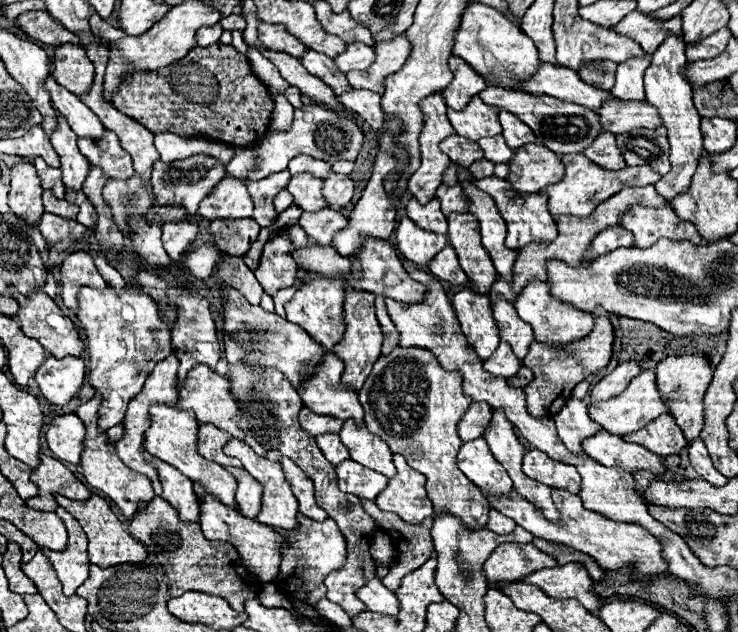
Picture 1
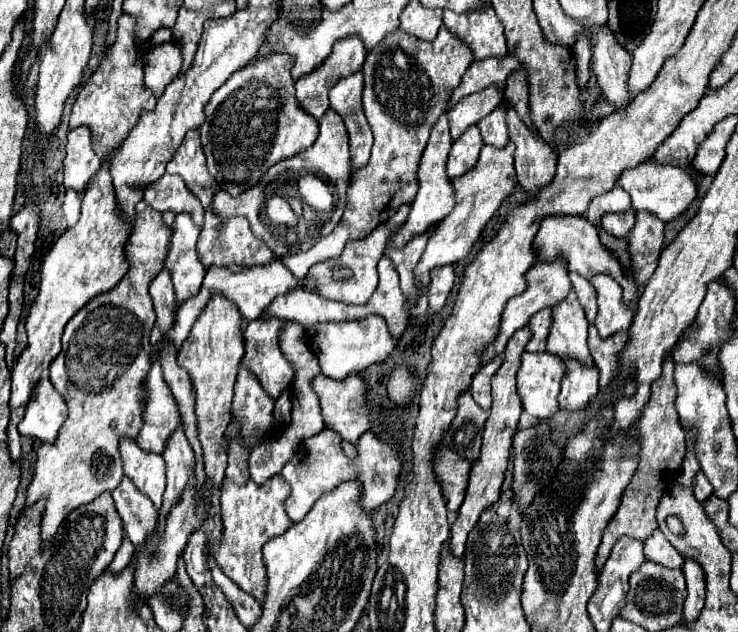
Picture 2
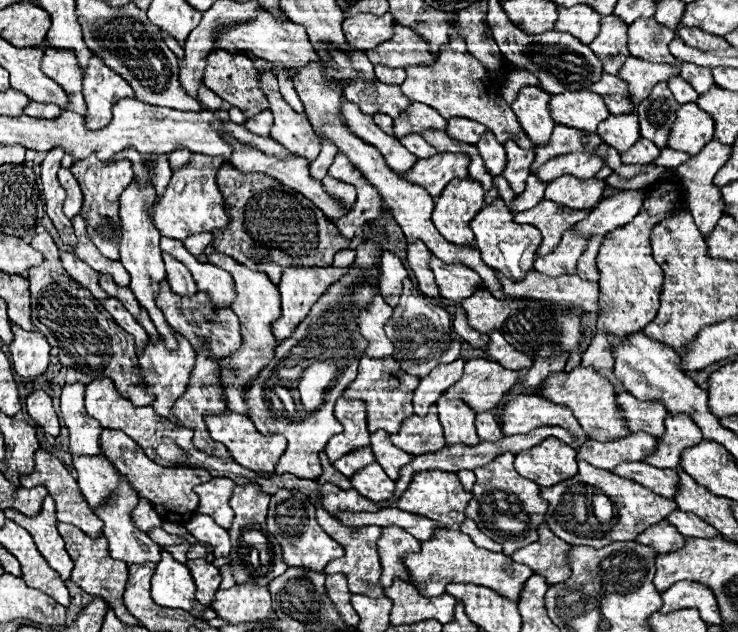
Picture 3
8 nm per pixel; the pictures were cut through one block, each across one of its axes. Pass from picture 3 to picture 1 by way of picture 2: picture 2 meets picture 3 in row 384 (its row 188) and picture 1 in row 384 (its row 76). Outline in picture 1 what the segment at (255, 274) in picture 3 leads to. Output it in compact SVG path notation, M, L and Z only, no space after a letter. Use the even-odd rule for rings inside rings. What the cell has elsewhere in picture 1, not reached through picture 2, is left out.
M238 362L234 366L228 366L228 382L230 382L230 392L232 392L234 400L238 402L240 428L246 434L244 442L250 444L250 448L258 456L266 456L270 450L280 450L290 460L294 460L306 472L306 476L310 476L314 480L318 506L322 506L328 512L328 516L334 518L334 522L338 524L340 532L346 538L348 558L340 570L334 570L324 580L324 584L328 588L326 598L330 602L342 606L346 610L346 614L354 616L354 614L364 612L364 604L358 602L356 590L362 588L370 578L376 576L376 562L372 560L370 550L368 550L376 522L362 510L358 496L340 492L336 468L324 458L318 444L314 442L314 436L308 434L306 430L302 430L302 426L298 422L298 414L302 410L302 400L300 400L296 388L284 378L284 374L280 370L264 368L264 372L258 374L258 368Z

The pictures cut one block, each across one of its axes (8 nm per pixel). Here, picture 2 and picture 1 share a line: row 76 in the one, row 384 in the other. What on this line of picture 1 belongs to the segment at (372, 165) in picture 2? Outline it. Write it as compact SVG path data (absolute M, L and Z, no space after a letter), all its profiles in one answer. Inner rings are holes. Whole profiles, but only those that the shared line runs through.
M398 346L374 362L374 370L358 392L358 398L364 406L368 430L378 434L394 454L402 454L414 470L428 478L426 490L434 502L434 514L454 514L462 518L466 528L482 528L488 522L490 510L486 496L456 464L456 454L462 446L456 426L472 404L472 398L462 392L460 374L446 372L428 350Z

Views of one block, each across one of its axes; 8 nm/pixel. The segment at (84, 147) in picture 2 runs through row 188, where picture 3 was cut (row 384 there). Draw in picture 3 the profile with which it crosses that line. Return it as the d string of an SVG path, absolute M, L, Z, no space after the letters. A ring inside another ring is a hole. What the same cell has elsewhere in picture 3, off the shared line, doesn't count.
M66 384L60 396L60 410L70 430L70 454L72 456L98 456L98 436L102 426L90 418L84 410L84 384Z

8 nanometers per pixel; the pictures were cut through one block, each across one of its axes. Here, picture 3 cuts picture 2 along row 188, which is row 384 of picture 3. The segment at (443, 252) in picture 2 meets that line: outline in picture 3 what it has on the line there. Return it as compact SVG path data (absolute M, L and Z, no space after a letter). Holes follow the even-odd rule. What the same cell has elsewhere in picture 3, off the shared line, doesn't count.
M476 358L466 362L462 378L444 394L446 398L458 398L466 402L478 414L496 408L516 380L518 370L506 370L498 362Z

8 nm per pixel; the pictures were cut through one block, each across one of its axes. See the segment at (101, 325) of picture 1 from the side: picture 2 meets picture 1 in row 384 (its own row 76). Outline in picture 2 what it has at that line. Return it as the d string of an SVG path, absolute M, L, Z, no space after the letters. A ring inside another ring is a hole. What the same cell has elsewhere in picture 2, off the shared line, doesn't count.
M122 14L118 18L118 34L112 48L106 52L100 68L82 86L70 114L70 128L88 126L92 132L92 146L100 158L106 158L114 148L122 144L128 132L138 122L144 110L154 110L156 98L144 86L144 62L140 58L140 48L134 42L134 18Z

